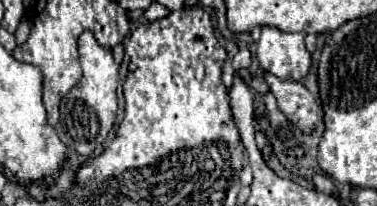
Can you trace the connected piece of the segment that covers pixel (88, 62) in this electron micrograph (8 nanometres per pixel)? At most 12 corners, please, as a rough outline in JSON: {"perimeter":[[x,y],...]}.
{"perimeter":[[90,32],[82,78],[56,132],[82,156],[104,144],[118,112],[118,66]]}

